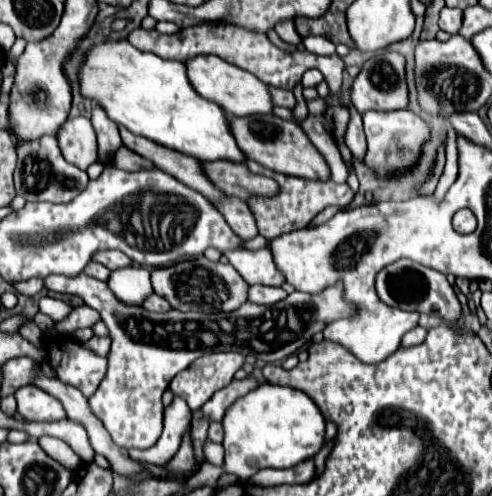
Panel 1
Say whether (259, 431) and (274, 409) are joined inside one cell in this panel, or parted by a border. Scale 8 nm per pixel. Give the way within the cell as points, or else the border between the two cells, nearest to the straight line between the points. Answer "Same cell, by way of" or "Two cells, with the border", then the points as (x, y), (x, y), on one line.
Same cell, by way of (263, 420)

